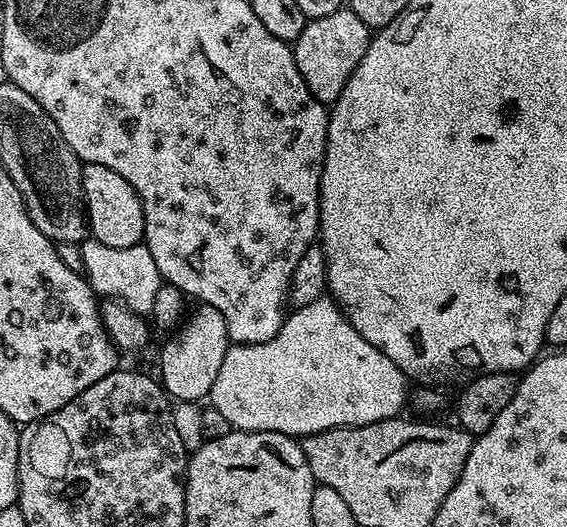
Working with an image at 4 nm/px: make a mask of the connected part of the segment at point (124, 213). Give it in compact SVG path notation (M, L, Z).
M84 164L80 177L91 239L119 248L141 243L144 239L144 207L130 182L126 182L122 174L110 170L110 166L97 164Z

